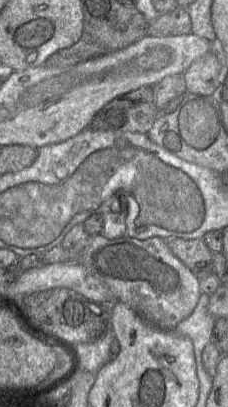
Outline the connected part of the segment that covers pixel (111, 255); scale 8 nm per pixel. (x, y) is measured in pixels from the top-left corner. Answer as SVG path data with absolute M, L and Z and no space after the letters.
M92 235L79 254L79 262L111 292L114 302L124 303L161 330L174 330L193 312L201 295L199 279L171 252L166 240L159 237L139 240Z

